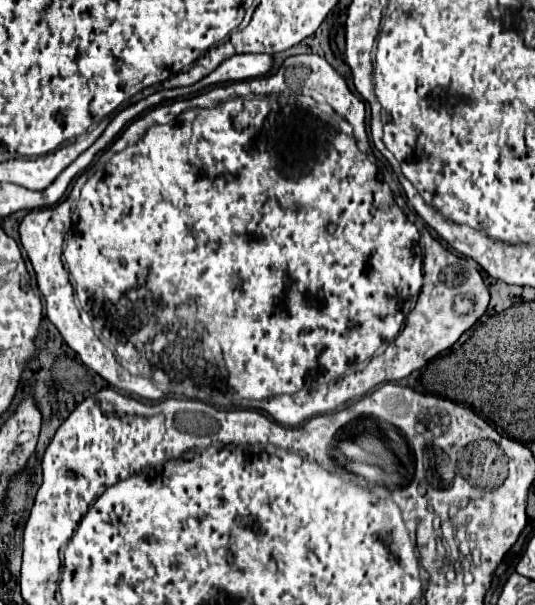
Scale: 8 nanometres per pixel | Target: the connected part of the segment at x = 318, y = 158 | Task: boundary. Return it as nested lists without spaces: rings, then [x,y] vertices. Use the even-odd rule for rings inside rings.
[[[304,54],[304,56],[292,56],[292,58],[288,58],[288,60],[286,60],[286,62],[284,62],[284,64],[282,64],[282,66],[280,66],[280,70],[278,70],[278,72],[276,72],[276,74],[272,74],[272,76],[266,76],[266,92],[260,92],[260,78],[254,78],[254,80],[244,80],[244,82],[234,82],[234,84],[228,84],[228,86],[218,86],[218,88],[212,88],[212,90],[208,90],[208,92],[204,92],[204,94],[198,94],[198,96],[194,96],[194,98],[188,98],[188,100],[180,100],[180,102],[172,102],[172,103],[170,103],[170,104],[164,104],[164,105],[162,105],[162,106],[157,106],[157,107],[159,107],[159,108],[155,108],[155,109],[152,109],[152,110],[150,110],[150,112],[148,112],[148,113],[146,113],[146,114],[145,114],[145,115],[142,115],[142,116],[140,116],[140,117],[138,117],[138,118],[137,118],[137,119],[135,119],[135,120],[134,120],[134,121],[133,121],[133,123],[131,123],[131,124],[130,124],[130,126],[129,126],[129,127],[128,127],[128,129],[130,129],[130,130],[134,130],[134,132],[136,132],[136,135],[137,135],[137,136],[142,136],[142,135],[143,135],[143,134],[144,134],[144,133],[145,133],[145,132],[146,132],[146,131],[147,131],[147,130],[148,130],[148,129],[149,129],[149,128],[150,128],[150,127],[151,127],[151,126],[153,126],[153,125],[156,125],[156,124],[157,124],[157,125],[162,125],[162,124],[166,124],[166,128],[150,128],[150,130],[148,130],[148,132],[146,132],[146,136],[142,136],[142,140],[138,140],[138,144],[132,144],[132,146],[130,146],[130,148],[124,148],[124,150],[122,150],[122,152],[118,152],[118,156],[112,156],[112,162],[110,162],[110,164],[106,164],[106,168],[104,168],[104,178],[102,178],[102,180],[100,180],[100,182],[98,182],[98,176],[94,176],[94,178],[88,178],[88,180],[87,180],[87,175],[85,175],[85,174],[82,174],[82,175],[80,175],[80,176],[78,176],[78,177],[77,177],[77,179],[76,179],[76,180],[75,180],[75,182],[74,182],[74,185],[73,185],[73,188],[72,188],[72,190],[71,190],[71,192],[70,192],[70,194],[69,194],[69,196],[68,196],[68,199],[67,199],[67,200],[66,200],[66,201],[65,201],[65,202],[64,202],[64,203],[62,203],[62,204],[58,204],[58,206],[52,206],[52,208],[42,208],[42,210],[32,210],[32,212],[28,212],[28,214],[26,214],[26,216],[24,216],[24,220],[22,220],[22,224],[20,224],[20,240],[22,240],[22,246],[24,246],[24,250],[26,250],[26,254],[28,254],[28,258],[30,258],[30,262],[32,262],[32,264],[34,264],[34,270],[36,270],[36,278],[38,278],[38,288],[40,288],[40,292],[42,292],[42,296],[44,296],[44,300],[46,300],[46,316],[48,316],[48,320],[50,320],[50,322],[52,322],[52,324],[54,324],[54,326],[56,326],[56,328],[58,328],[58,330],[60,330],[60,334],[62,334],[62,338],[64,338],[64,340],[66,340],[66,344],[68,344],[68,346],[70,346],[70,348],[72,348],[72,350],[74,350],[74,352],[76,352],[76,354],[78,354],[78,356],[80,356],[80,358],[82,358],[82,362],[84,362],[84,364],[86,364],[86,366],[88,366],[88,368],[92,368],[92,370],[94,370],[94,372],[96,372],[96,374],[100,374],[100,376],[102,376],[102,378],[104,378],[104,380],[106,380],[106,382],[108,382],[108,384],[112,384],[112,386],[116,386],[116,388],[120,388],[120,390],[124,390],[124,392],[130,392],[130,394],[136,394],[136,396],[140,396],[140,398],[144,398],[144,400],[152,400],[152,402],[154,402],[154,400],[162,400],[162,398],[164,398],[164,396],[166,396],[166,394],[176,394],[176,392],[178,392],[178,390],[180,390],[180,396],[186,396],[186,398],[192,398],[192,400],[200,400],[200,402],[206,402],[206,404],[214,404],[214,406],[234,406],[234,408],[242,408],[242,406],[244,406],[244,408],[256,408],[256,410],[264,410],[264,412],[268,412],[268,414],[270,414],[270,416],[272,416],[272,418],[274,418],[274,420],[276,420],[276,422],[280,422],[280,424],[286,424],[286,426],[300,426],[300,424],[304,424],[304,422],[306,422],[306,420],[310,420],[310,418],[312,418],[312,416],[318,416],[318,414],[326,414],[326,412],[334,412],[334,410],[336,410],[336,408],[340,408],[340,406],[344,406],[344,404],[346,404],[346,402],[350,402],[350,400],[354,400],[354,398],[362,398],[362,396],[366,396],[366,394],[368,394],[368,392],[372,392],[372,390],[374,390],[374,388],[376,388],[376,386],[378,386],[378,384],[384,384],[384,382],[396,382],[396,380],[402,380],[402,378],[406,378],[406,376],[410,376],[410,374],[412,374],[412,372],[414,372],[414,370],[420,370],[420,368],[422,368],[422,366],[426,366],[426,364],[428,364],[428,360],[432,360],[432,358],[434,358],[434,356],[436,356],[436,354],[440,354],[440,352],[444,352],[444,350],[448,350],[448,348],[452,348],[452,346],[454,346],[454,344],[456,344],[456,342],[458,342],[458,338],[460,338],[460,336],[462,336],[462,334],[464,334],[464,332],[466,332],[466,330],[468,330],[468,328],[472,328],[472,326],[474,326],[474,324],[476,324],[476,322],[478,322],[478,318],[480,318],[480,316],[482,316],[482,314],[484,314],[484,312],[486,312],[486,308],[488,308],[488,300],[490,300],[490,294],[488,294],[488,288],[486,288],[486,284],[484,284],[484,280],[482,280],[482,276],[480,276],[480,270],[478,270],[478,264],[476,264],[476,262],[474,262],[474,260],[470,260],[470,258],[462,258],[462,256],[456,256],[456,254],[454,254],[454,252],[450,252],[450,250],[448,250],[448,248],[444,248],[444,246],[442,246],[442,244],[440,244],[440,242],[438,242],[438,240],[436,240],[436,238],[432,238],[432,236],[430,236],[430,234],[428,234],[428,232],[424,232],[424,234],[422,234],[422,248],[420,248],[420,232],[418,232],[418,228],[416,228],[416,226],[414,226],[414,224],[412,224],[412,222],[410,222],[410,220],[408,220],[408,218],[406,218],[406,214],[404,214],[404,212],[402,212],[402,210],[400,210],[400,208],[398,208],[398,204],[396,204],[396,202],[394,202],[394,196],[392,196],[392,190],[390,190],[390,188],[388,188],[388,184],[386,184],[386,182],[384,182],[384,180],[382,180],[382,178],[380,178],[380,174],[378,174],[378,166],[376,166],[376,164],[372,164],[372,162],[370,162],[370,160],[368,160],[368,156],[366,156],[366,154],[364,154],[364,152],[360,152],[360,150],[358,150],[358,148],[366,148],[366,152],[368,152],[368,150],[370,150],[370,142],[368,142],[368,134],[366,134],[366,124],[364,124],[364,120],[366,120],[366,106],[364,106],[364,102],[362,102],[362,100],[360,100],[360,98],[358,98],[358,96],[354,96],[354,94],[352,94],[352,92],[350,92],[350,90],[348,90],[348,84],[346,84],[346,80],[344,80],[344,78],[342,78],[342,76],[340,76],[340,74],[338,74],[338,72],[336,72],[336,70],[334,70],[334,68],[332,68],[332,66],[330,66],[330,64],[328,64],[328,62],[326,62],[326,60],[324,60],[324,58],[322,58],[322,56],[318,56],[318,54]],[[286,72],[294,72],[294,88],[292,88],[292,84],[288,84],[288,78],[286,78]],[[332,110],[336,110],[336,112],[338,112],[338,114],[340,114],[340,116],[344,116],[344,118],[346,118],[346,120],[348,120],[348,122],[350,122],[350,124],[352,124],[352,126],[354,126],[354,136],[352,136],[352,134],[344,134],[344,132],[342,132],[342,130],[340,130],[340,128],[338,128],[338,126],[336,126],[336,124],[334,124],[334,122],[332,122],[332,118],[334,118],[334,112],[332,112]],[[176,118],[182,118],[182,124],[181,124],[181,123],[179,123],[179,122],[174,122],[174,120],[176,120]],[[77,201],[78,201],[78,212],[77,212],[77,210],[75,210],[75,212],[74,212],[74,214],[73,214],[73,216],[72,216],[72,217],[71,217],[71,214],[70,214],[70,213],[71,213],[71,212],[70,212],[70,210],[69,210],[69,205],[72,205],[72,203],[76,203],[76,202],[77,202]],[[68,217],[70,217],[70,220],[71,220],[71,221],[69,221],[69,222],[68,222],[68,224],[67,224],[67,226],[66,226],[66,229],[65,229],[65,236],[64,236],[64,220],[66,220],[66,218],[68,218]],[[328,220],[332,220],[332,222],[336,222],[336,224],[338,224],[338,226],[341,226],[341,228],[343,228],[343,229],[344,229],[344,230],[328,230],[328,226],[326,226],[326,224],[328,224]],[[422,250],[424,250],[424,264],[426,264],[426,272],[424,272],[424,286],[422,286]],[[418,292],[420,292],[420,296],[418,296],[418,302],[416,302],[416,306],[414,306],[414,310],[412,310],[412,312],[410,312],[410,314],[408,314],[408,316],[406,316],[406,310],[404,310],[404,306],[406,306],[406,298],[410,298],[410,300],[412,300],[412,296],[416,296],[416,294],[418,294]],[[380,348],[382,348],[382,350],[384,350],[384,348],[386,348],[386,350],[384,350],[384,352],[382,352],[382,354],[376,354],[376,352],[378,352],[378,350],[380,350]]]

